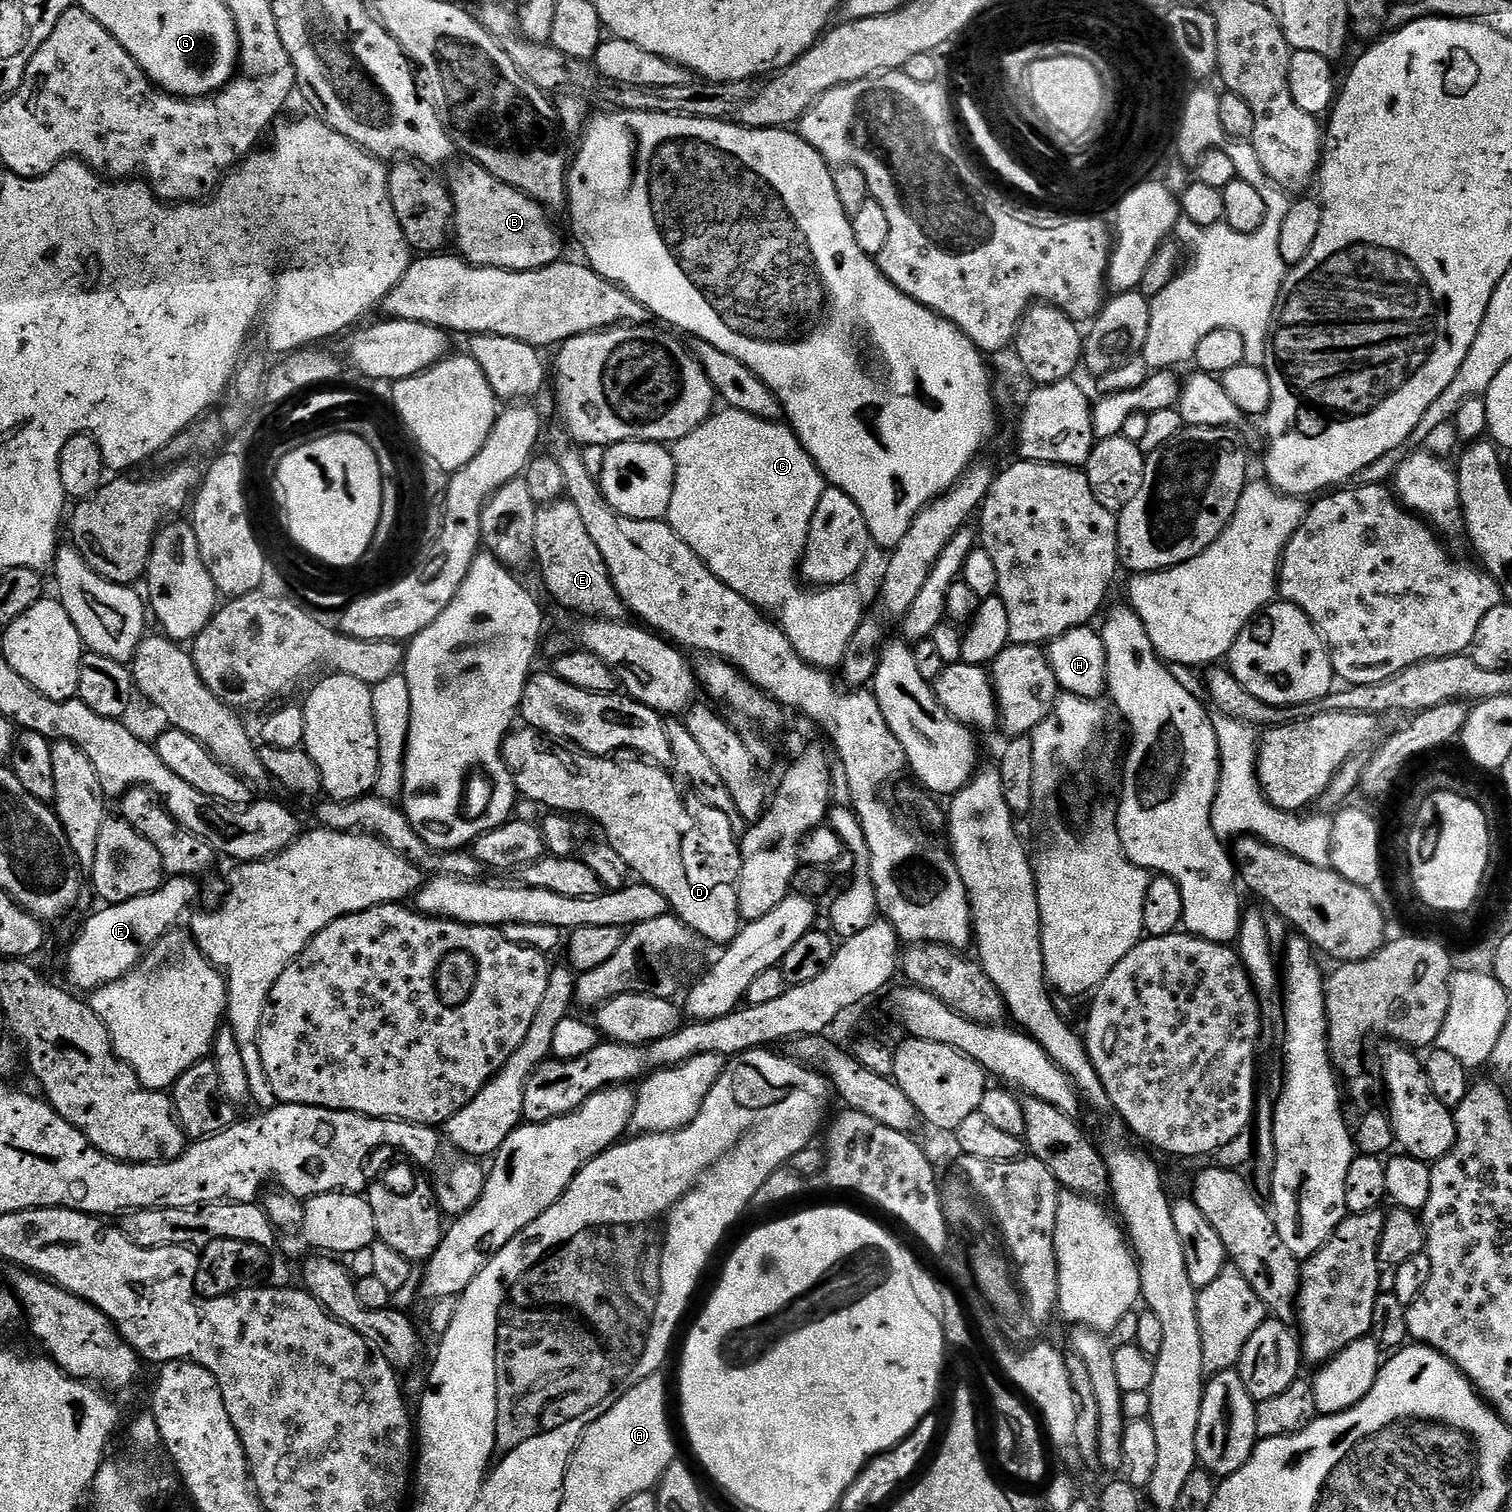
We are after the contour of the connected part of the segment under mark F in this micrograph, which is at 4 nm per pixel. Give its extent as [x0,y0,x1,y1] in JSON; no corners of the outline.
[66,877,201,992]

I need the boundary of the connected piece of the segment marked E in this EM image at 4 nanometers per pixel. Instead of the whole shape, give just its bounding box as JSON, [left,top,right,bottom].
[534,498,626,622]

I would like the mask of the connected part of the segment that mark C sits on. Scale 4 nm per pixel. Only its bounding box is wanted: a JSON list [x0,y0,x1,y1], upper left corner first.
[666,407,866,670]

